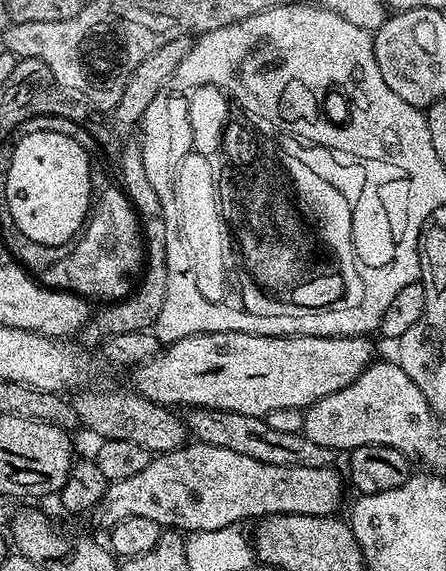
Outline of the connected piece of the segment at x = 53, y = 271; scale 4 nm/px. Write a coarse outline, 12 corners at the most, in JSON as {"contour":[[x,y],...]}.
{"contour":[[121,187],[91,201],[41,285],[128,296],[142,268],[136,210]]}

